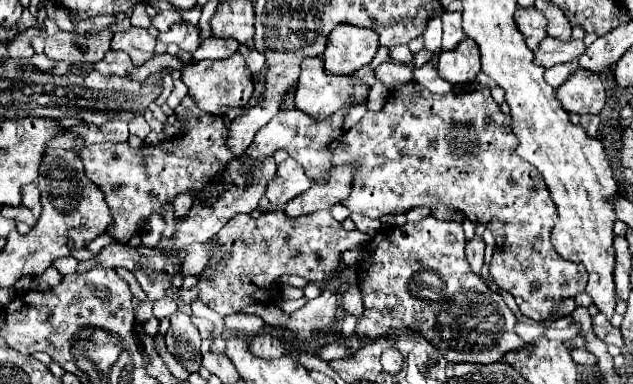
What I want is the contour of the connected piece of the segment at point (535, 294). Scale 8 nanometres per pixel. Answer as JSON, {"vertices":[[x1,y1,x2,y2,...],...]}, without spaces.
{"vertices":[[415,81,399,85,387,99,381,111,367,111,367,115,353,125,341,139,335,149,333,163,355,163,355,175,351,183,351,195,343,205,349,211,361,213,371,219,379,219,383,215,405,213,413,207,435,207,445,205,449,209,461,213,473,213,487,223,499,223,503,229,497,229,495,235,495,253,491,259,491,277,495,283,509,291,523,317,533,321,549,319,557,309,563,297,575,297,585,291,587,271,583,271,581,263,573,263,563,259,551,245,551,229,557,221,555,203,547,191,543,175,531,163,521,161,515,151,517,139,513,133,505,135,505,127,499,131,483,129,481,137,473,135,473,121,461,121,459,117,443,115,445,99,439,95,421,89]]}

